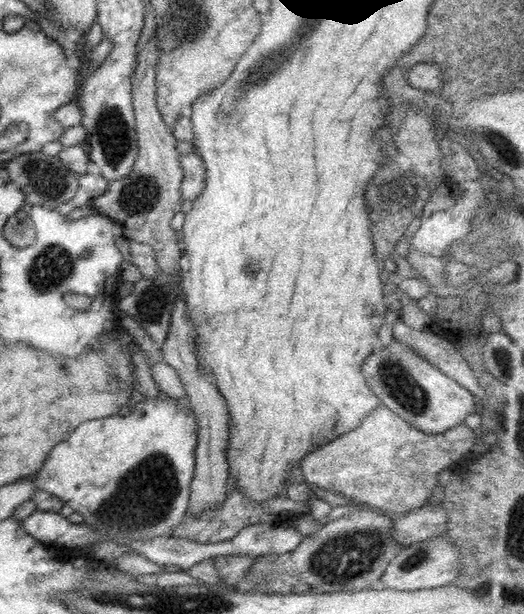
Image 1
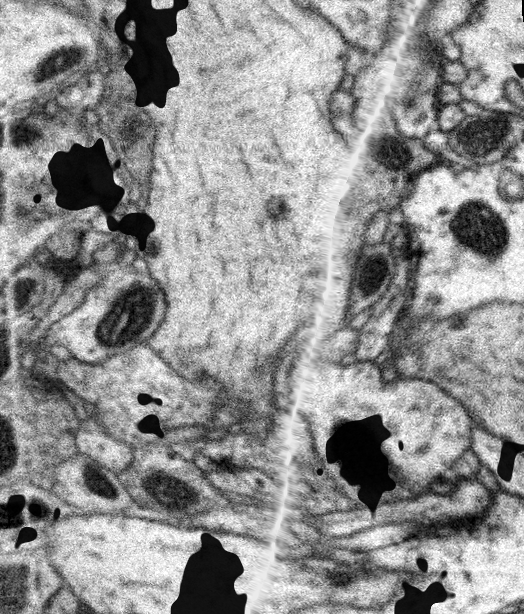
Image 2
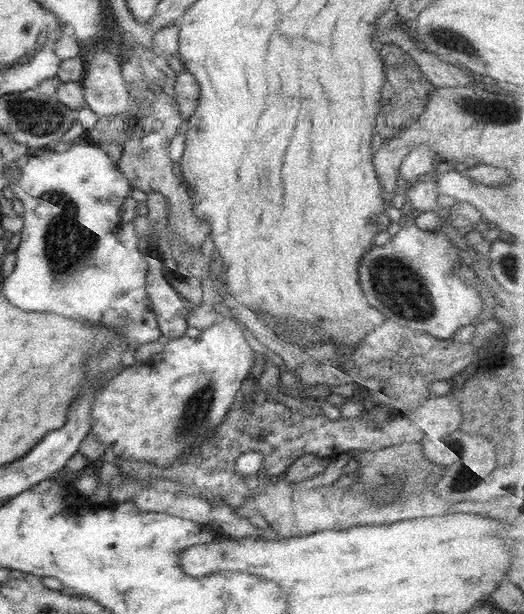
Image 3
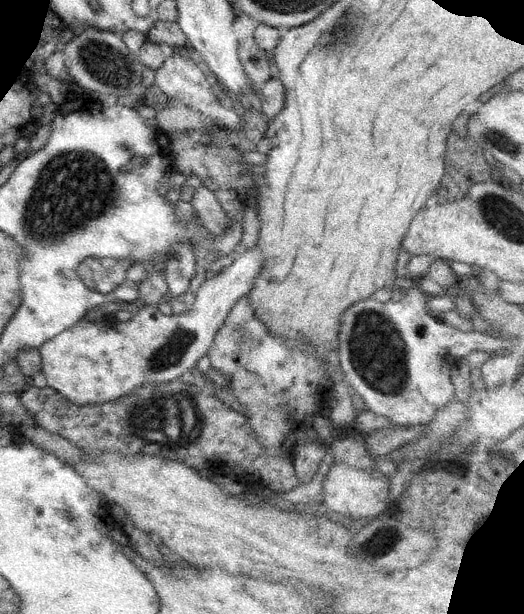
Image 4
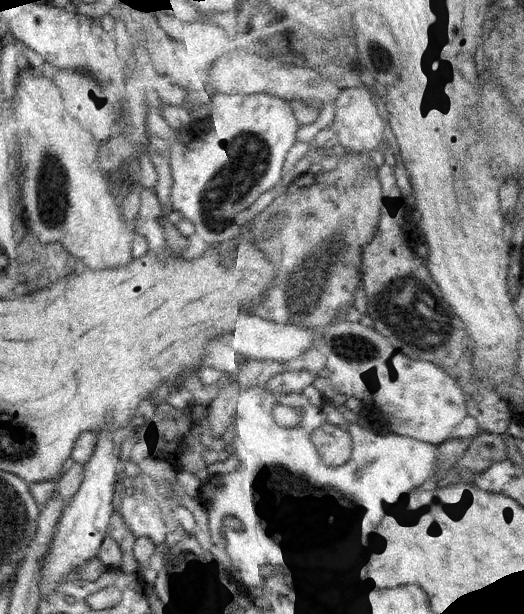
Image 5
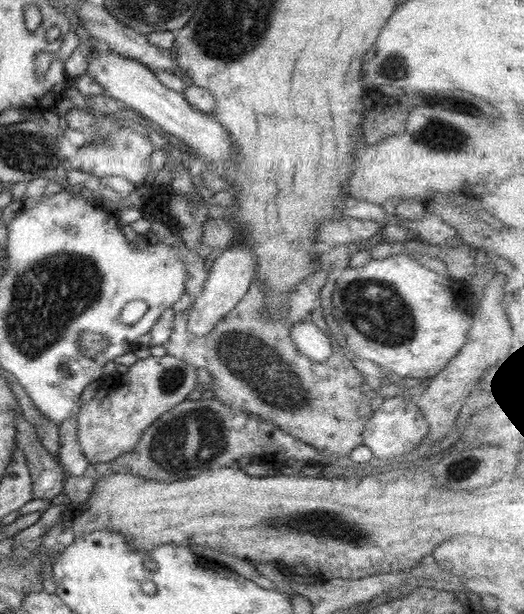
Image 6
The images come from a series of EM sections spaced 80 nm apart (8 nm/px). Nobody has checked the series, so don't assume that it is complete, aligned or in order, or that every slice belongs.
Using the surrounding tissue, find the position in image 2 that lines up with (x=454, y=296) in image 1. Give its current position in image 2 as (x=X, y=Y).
(x=75, y=228)

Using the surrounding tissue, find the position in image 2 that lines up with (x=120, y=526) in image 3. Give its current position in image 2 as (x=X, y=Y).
(x=444, y=551)

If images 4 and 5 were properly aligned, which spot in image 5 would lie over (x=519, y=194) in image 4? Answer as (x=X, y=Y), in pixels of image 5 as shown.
(x=24, y=196)

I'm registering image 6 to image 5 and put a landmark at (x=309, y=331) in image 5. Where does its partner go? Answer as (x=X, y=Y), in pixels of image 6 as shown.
(x=203, y=347)

